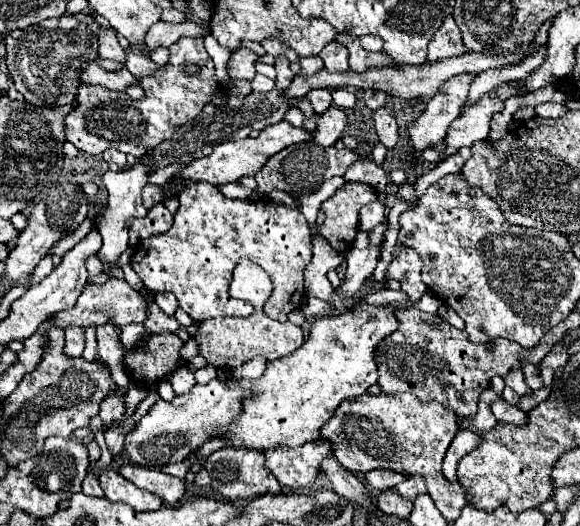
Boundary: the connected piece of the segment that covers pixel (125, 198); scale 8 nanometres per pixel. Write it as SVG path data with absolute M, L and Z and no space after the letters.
M150 151L144 153L142 157L138 157L138 161L126 169L126 171L106 171L104 177L102 177L102 183L104 187L108 189L108 203L106 203L106 209L102 211L102 219L96 223L98 225L98 231L102 235L102 249L98 251L98 257L104 261L112 261L116 263L118 255L124 253L124 249L128 247L128 227L134 219L138 217L144 217L148 211L144 209L142 201L140 201L140 193L142 193L142 187L148 185L148 175L154 173L156 167L154 167L154 159L150 159Z

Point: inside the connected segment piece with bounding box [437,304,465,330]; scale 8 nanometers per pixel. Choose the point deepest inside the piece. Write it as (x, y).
(448, 314)

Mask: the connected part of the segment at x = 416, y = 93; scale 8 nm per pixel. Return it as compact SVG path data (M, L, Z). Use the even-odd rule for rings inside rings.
M522 45L516 53L510 55L488 55L488 53L464 53L458 57L448 57L448 59L440 59L436 63L426 63L426 65L406 65L406 67L382 67L382 69L370 69L364 73L356 73L356 71L344 71L344 73L328 73L326 69L322 69L320 73L312 75L312 77L296 77L292 81L292 85L288 87L290 97L304 97L308 91L312 89L328 89L328 87L344 87L344 85L354 85L360 89L380 89L384 93L390 93L394 97L402 97L402 99L414 99L414 97L432 97L434 93L440 91L442 83L446 83L450 77L454 75L462 75L462 73L472 73L478 75L486 69L492 67L502 67L502 65L510 65L510 63L518 63L522 59L522 55L530 49L530 45Z

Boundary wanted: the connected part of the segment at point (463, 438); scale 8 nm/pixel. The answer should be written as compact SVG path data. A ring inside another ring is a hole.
M458 431L452 445L448 447L448 453L444 457L444 465L442 465L442 473L448 481L456 481L456 465L462 457L466 457L472 447L478 447L480 443L480 435L474 431Z

